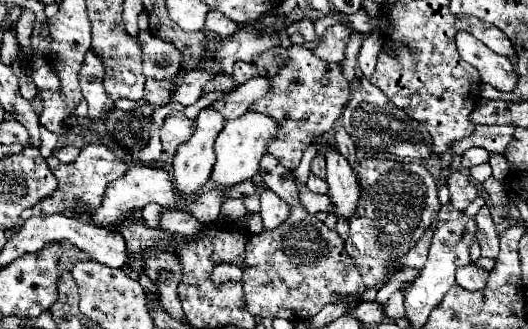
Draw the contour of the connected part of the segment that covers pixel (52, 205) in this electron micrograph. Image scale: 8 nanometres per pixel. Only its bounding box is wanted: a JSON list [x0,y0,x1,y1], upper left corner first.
[19,145,129,223]

